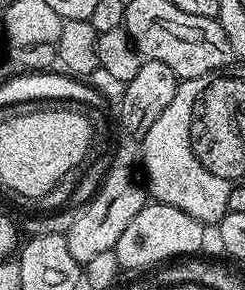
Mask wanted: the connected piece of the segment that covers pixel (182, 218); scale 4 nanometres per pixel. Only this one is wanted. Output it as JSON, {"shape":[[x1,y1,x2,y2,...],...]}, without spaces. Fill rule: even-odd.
{"shape":[[149,201,143,209,139,209,139,213,135,213,135,218,127,224,127,229,123,229,112,250,119,265,126,272,141,271,144,267,153,269,178,257,196,256,200,252,197,250,205,243,205,231,206,224,183,213,183,209,175,209,175,205]]}

